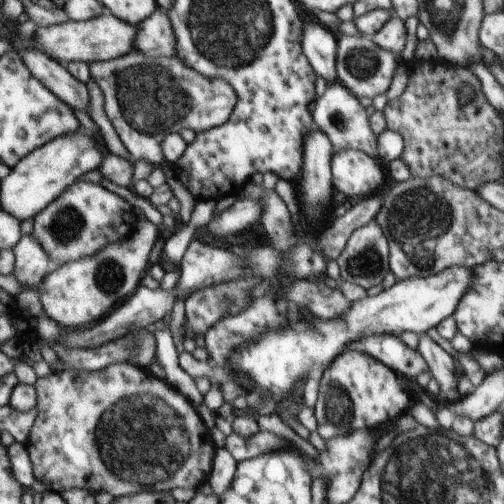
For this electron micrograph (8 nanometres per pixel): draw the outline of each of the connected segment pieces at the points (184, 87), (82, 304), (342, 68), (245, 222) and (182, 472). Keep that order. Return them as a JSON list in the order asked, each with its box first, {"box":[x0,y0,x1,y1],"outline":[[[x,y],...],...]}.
[{"box":[89,50,239,167],"outline":[[[136,50],[118,59],[89,63],[89,71],[102,89],[104,110],[127,151],[135,161],[146,161],[156,167],[169,164],[163,153],[163,140],[166,140],[168,135],[178,133],[183,128],[202,133],[219,127],[231,118],[236,103],[239,102],[238,93],[227,80],[211,79],[193,71],[180,57],[150,58]]]},{"box":[38,219,158,329],"outline":[[[145,219],[140,221],[136,232],[128,239],[110,243],[95,255],[60,265],[44,279],[38,288],[42,292],[40,300],[46,314],[64,329],[82,329],[100,318],[104,318],[118,300],[126,294],[135,294],[138,282],[146,274],[148,256],[156,244],[158,226]]]},{"box":[337,35,400,98],"outline":[[[342,35],[337,39],[337,78],[356,98],[374,98],[386,94],[392,82],[400,55],[380,48],[370,36]]]},{"box":[208,200,262,236],"outline":[[[238,200],[224,214],[220,214],[218,218],[212,218],[212,222],[208,224],[208,230],[218,236],[230,236],[256,224],[260,220],[260,214],[262,214],[262,208],[256,202]]]},{"box":[25,362,216,498],"outline":[[[124,362],[114,363],[97,371],[81,371],[80,369],[64,369],[60,372],[51,372],[48,376],[38,377],[35,383],[37,392],[37,415],[30,429],[25,447],[33,464],[35,480],[45,484],[50,491],[61,494],[63,490],[82,489],[93,494],[108,492],[114,498],[130,495],[148,490],[174,491],[175,489],[197,490],[201,484],[208,480],[213,467],[216,446],[208,434],[209,422],[205,421],[203,414],[168,381],[155,377],[148,369],[138,368],[135,364]]]}]

